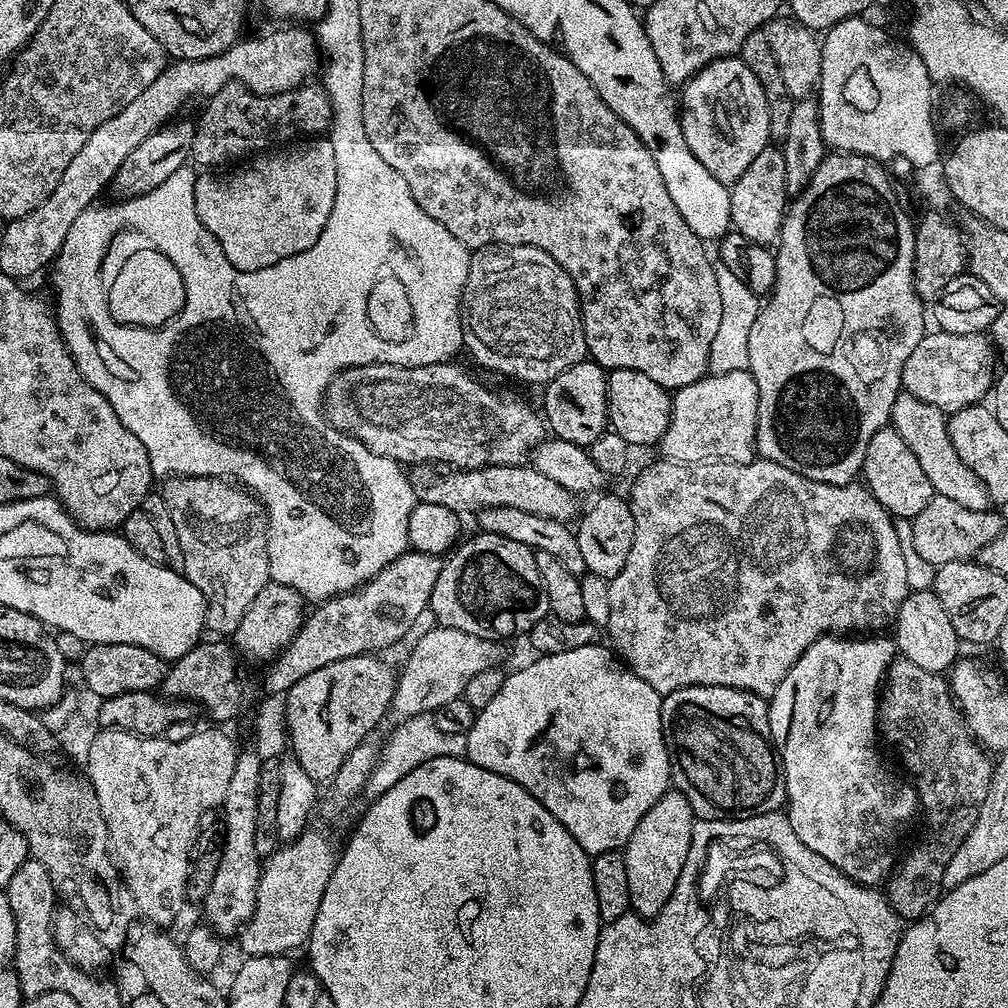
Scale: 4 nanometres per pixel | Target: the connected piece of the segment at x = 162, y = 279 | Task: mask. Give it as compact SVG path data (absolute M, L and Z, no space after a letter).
M143 247L133 249L125 257L128 266L124 267L122 273L118 273L114 282L108 286L108 302L112 305L116 318L126 321L129 327L163 327L174 320L177 313L184 308L185 283L170 258L166 258L156 248Z

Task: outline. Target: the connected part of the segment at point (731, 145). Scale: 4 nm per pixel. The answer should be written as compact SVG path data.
M726 56L696 73L683 85L682 92L684 100L682 96L680 125L686 146L690 146L694 158L698 158L698 162L702 162L702 166L706 166L706 170L718 178L718 182L729 186L735 184L742 174L746 174L746 166L750 166L750 162L754 162L754 158L758 158L758 154L762 154L762 150L770 144L770 110L766 106L766 94L762 94L758 78L754 78L750 66L746 66L739 58Z

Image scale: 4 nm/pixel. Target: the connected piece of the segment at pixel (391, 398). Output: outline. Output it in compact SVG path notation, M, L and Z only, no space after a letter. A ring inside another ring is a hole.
M454 363L413 364L411 366L406 364L356 364L353 368L341 368L332 381L328 383L322 409L324 419L336 429L337 433L352 436L358 442L362 442L362 446L366 446L366 450L390 458L401 466L444 463L458 469L483 469L487 466L523 465L529 459L532 449L546 436L546 424L538 415L537 409L535 412L530 405L523 404L520 400L507 400L506 397L491 392L482 381L475 380L466 369L459 368Z

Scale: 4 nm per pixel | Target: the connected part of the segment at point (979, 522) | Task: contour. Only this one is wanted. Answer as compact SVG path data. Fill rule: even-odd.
M933 495L930 502L922 509L922 514L911 517L914 530L914 547L926 562L937 566L952 564L955 560L968 560L979 557L982 546L994 542L1006 531L1006 524L996 510L983 512L982 510L969 510L958 502L945 496Z

